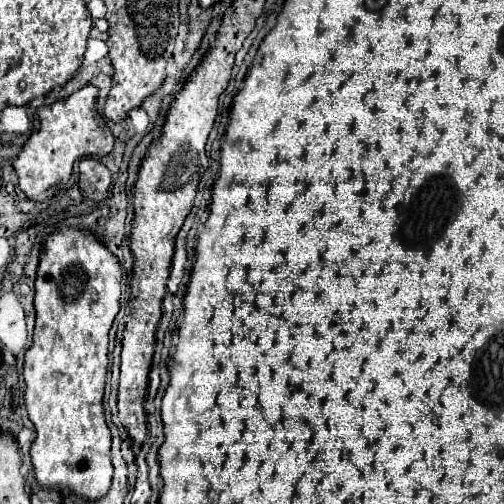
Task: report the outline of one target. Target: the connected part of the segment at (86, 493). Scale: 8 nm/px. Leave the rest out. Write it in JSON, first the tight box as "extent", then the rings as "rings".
{"extent":[24,229,120,501],"rings":[[[70,229],[46,237],[36,277],[34,341],[24,359],[24,403],[36,429],[30,461],[40,487],[68,491],[82,501],[102,499],[112,483],[110,431],[104,421],[102,397],[108,367],[108,331],[120,309],[120,281],[118,259],[94,235]]]}

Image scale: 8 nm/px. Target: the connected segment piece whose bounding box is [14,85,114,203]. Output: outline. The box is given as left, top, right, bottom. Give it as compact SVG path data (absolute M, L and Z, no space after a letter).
M86 85L80 91L56 101L54 105L42 107L34 115L32 135L22 147L14 169L20 179L20 189L30 201L42 203L54 197L70 179L74 161L86 157L106 157L114 149L114 137L106 119L96 109L98 87Z

